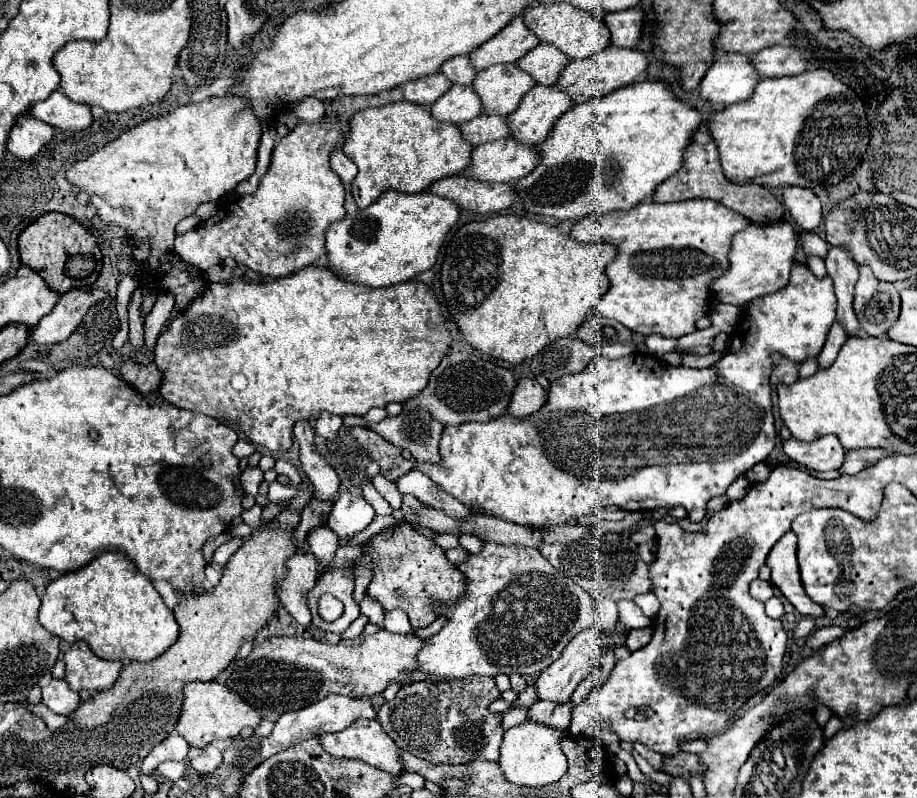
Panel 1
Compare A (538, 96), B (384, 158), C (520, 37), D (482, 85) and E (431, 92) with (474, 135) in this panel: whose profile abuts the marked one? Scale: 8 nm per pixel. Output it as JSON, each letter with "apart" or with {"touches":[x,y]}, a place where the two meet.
{"A":{"touches":[509,125]},"B":{"touches":[464,136]},"C":"apart","D":{"touches":[495,114]},"E":"apart"}

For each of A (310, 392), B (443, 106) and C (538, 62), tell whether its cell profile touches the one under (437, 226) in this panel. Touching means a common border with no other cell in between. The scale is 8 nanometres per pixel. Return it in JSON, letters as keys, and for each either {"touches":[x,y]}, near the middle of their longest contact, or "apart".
{"A":{"touches":[363,283]},"B":"apart","C":"apart"}

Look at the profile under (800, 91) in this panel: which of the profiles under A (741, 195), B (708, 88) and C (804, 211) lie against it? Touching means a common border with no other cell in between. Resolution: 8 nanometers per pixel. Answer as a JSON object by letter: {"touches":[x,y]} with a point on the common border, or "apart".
{"A":{"touches":[730,179]},"B":{"touches":[749,97]},"C":{"touches":[801,187]}}

